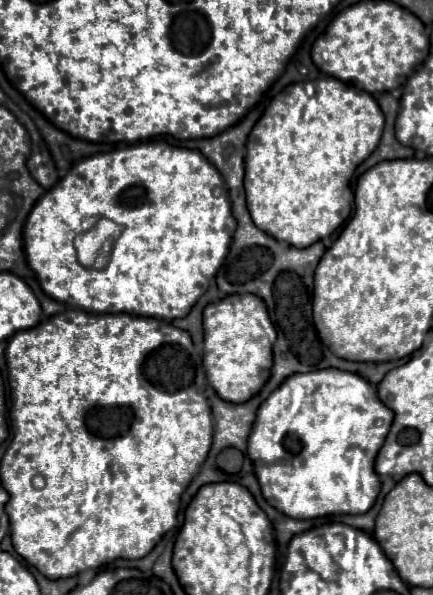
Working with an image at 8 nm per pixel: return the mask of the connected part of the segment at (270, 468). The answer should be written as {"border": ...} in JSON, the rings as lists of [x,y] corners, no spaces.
{"border":[[[337,368],[293,374],[259,406],[247,456],[253,460],[263,496],[285,516],[307,520],[329,514],[363,514],[373,506],[381,490],[375,458],[391,422],[393,412],[377,400],[377,388],[359,374]]]}

